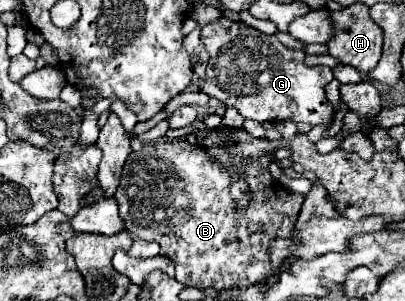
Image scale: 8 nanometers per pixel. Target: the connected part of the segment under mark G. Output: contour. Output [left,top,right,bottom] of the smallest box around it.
[198,18,336,126]

